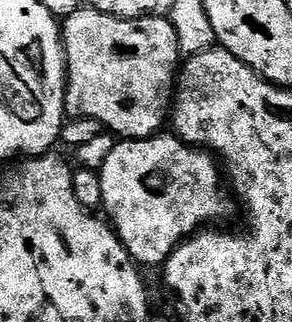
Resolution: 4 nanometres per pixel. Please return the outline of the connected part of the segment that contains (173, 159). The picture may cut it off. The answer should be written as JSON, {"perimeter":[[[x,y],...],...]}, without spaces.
{"perimeter":[[[160,133],[149,139],[123,139],[116,142],[112,152],[105,158],[102,170],[99,171],[99,180],[103,194],[102,210],[107,211],[106,218],[114,227],[119,240],[123,242],[136,264],[143,269],[162,268],[184,239],[190,239],[208,224],[218,224],[215,222],[225,218],[231,211],[232,196],[225,186],[225,175],[216,156],[183,142],[171,133]]]}

